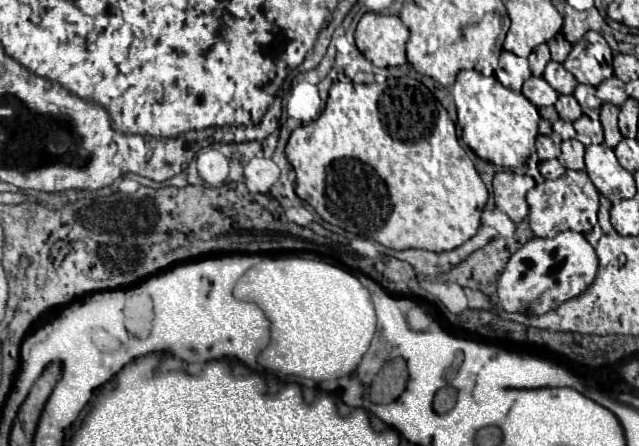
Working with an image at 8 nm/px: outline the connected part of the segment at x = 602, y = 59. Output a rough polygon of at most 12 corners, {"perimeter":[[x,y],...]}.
{"perimeter":[[602,34],[572,44],[564,68],[580,84],[612,76],[612,50]]}

